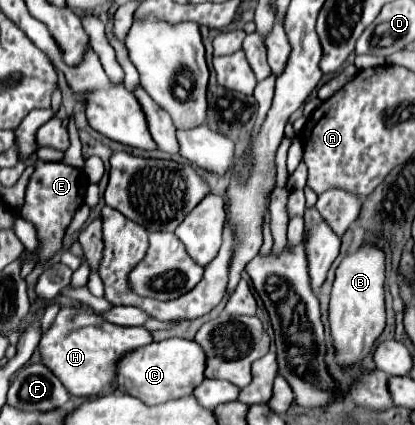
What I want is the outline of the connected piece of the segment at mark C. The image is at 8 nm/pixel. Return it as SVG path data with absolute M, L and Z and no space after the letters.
M169 338L161 342L151 342L147 346L123 354L117 362L115 388L123 394L139 398L147 406L155 406L189 396L205 380L203 372L205 354L201 354L201 346L197 346L197 342L193 340Z

